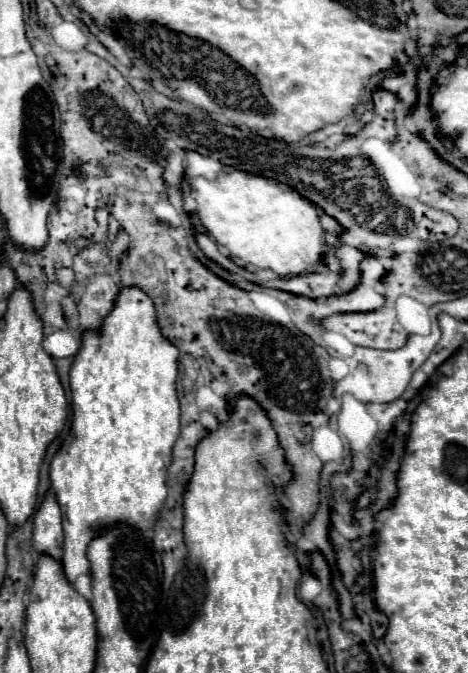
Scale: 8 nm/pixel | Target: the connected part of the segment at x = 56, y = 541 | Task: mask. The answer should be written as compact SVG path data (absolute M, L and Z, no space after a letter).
M52 493L44 499L34 515L34 549L38 555L48 555L62 563L62 513Z

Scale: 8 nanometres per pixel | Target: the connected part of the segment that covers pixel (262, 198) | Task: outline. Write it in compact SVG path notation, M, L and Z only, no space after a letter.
M242 171L220 173L216 179L194 177L186 181L190 185L190 195L196 201L196 215L200 223L206 227L206 233L214 237L214 241L220 247L224 247L228 257L240 259L244 263L252 263L260 269L272 269L280 277L300 275L306 271L308 265L322 261L320 247L324 245L324 229L320 227L318 209L314 203L298 195L288 185L282 185L266 177L248 177Z

